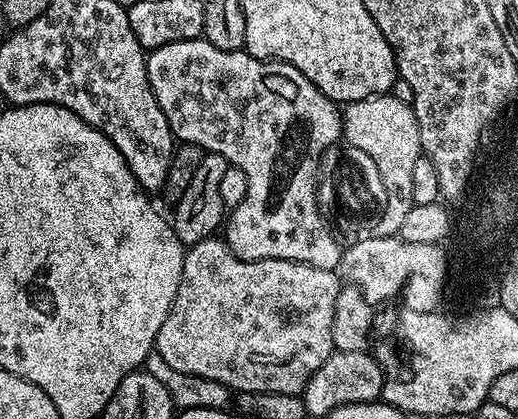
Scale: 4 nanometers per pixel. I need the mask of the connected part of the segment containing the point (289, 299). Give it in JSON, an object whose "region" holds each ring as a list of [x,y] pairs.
{"region":[[[213,235],[204,241],[187,246],[182,267],[182,279],[178,287],[178,295],[170,307],[170,315],[166,315],[166,323],[162,323],[162,331],[158,331],[154,346],[155,356],[166,359],[174,371],[182,371],[186,375],[198,375],[202,379],[214,379],[222,383],[229,391],[242,393],[277,393],[278,395],[303,394],[307,381],[334,352],[332,344],[332,328],[334,327],[334,311],[336,304],[342,300],[340,293],[341,278],[333,270],[303,265],[297,261],[283,261],[282,259],[266,259],[265,261],[243,261],[232,253],[227,240]]]}

